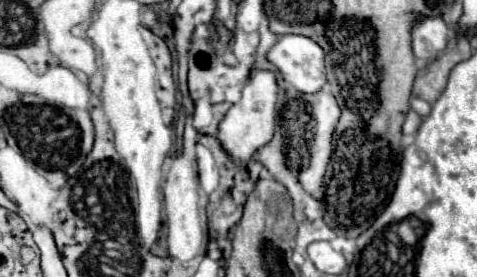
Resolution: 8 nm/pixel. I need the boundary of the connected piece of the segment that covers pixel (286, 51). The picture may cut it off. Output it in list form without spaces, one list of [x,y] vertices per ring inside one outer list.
[[[285,34],[267,52],[267,60],[283,74],[285,82],[305,94],[315,94],[327,84],[325,52],[307,36]]]

